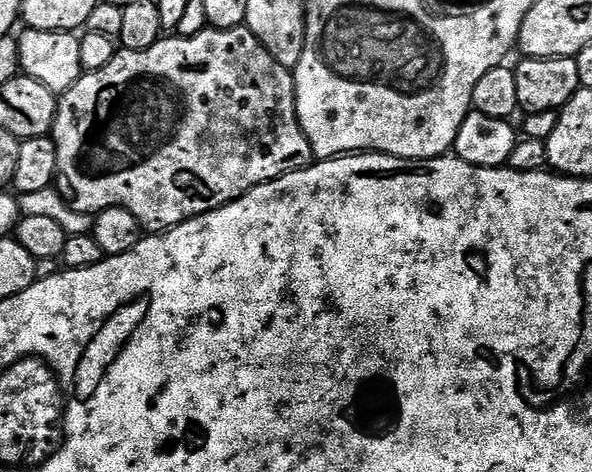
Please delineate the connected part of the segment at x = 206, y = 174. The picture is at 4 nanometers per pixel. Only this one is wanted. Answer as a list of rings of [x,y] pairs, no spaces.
[[[235,26],[229,30],[205,28],[201,34],[189,38],[164,36],[145,50],[121,49],[106,64],[106,68],[98,68],[81,73],[80,79],[59,95],[56,104],[56,115],[50,135],[56,149],[56,180],[54,190],[63,198],[66,205],[74,212],[93,216],[106,208],[121,206],[126,212],[134,212],[141,227],[148,232],[163,232],[190,220],[194,216],[202,216],[206,212],[216,210],[220,206],[238,200],[255,186],[263,182],[273,182],[295,170],[304,170],[313,165],[314,155],[306,136],[296,118],[296,85],[292,83],[292,71],[288,70],[250,32],[247,26]]]

